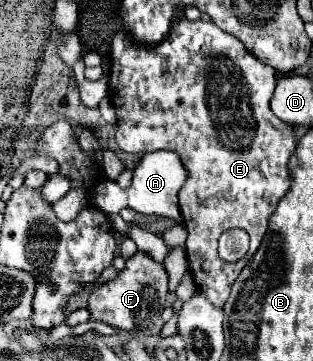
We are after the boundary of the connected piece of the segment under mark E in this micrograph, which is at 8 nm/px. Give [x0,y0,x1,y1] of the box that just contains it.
[108,17,296,307]

